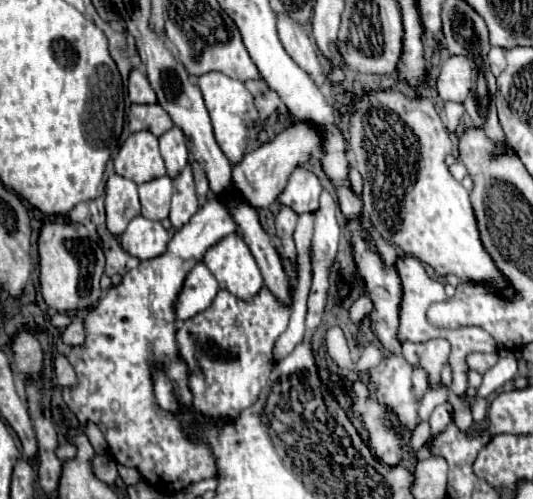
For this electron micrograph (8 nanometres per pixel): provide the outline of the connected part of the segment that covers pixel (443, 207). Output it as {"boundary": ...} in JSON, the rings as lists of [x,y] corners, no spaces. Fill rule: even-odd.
{"boundary":[[[377,91],[353,105],[349,147],[363,175],[363,211],[379,235],[431,265],[441,277],[453,273],[465,283],[483,283],[513,301],[515,289],[485,251],[469,191],[449,173],[445,157],[453,143],[429,99],[407,99],[397,91]]]}

